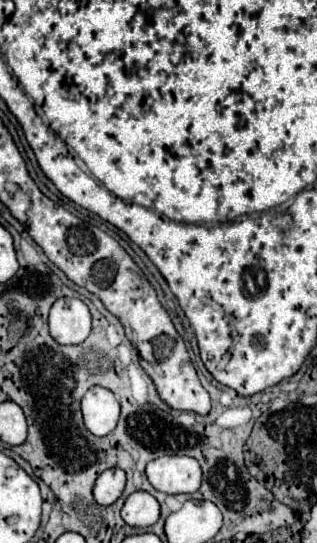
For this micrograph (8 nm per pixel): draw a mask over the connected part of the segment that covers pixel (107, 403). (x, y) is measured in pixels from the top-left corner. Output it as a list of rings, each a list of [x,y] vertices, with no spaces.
[[[94,386],[82,398],[82,416],[84,426],[94,436],[108,436],[116,428],[120,414],[120,404],[114,394],[106,388]]]

